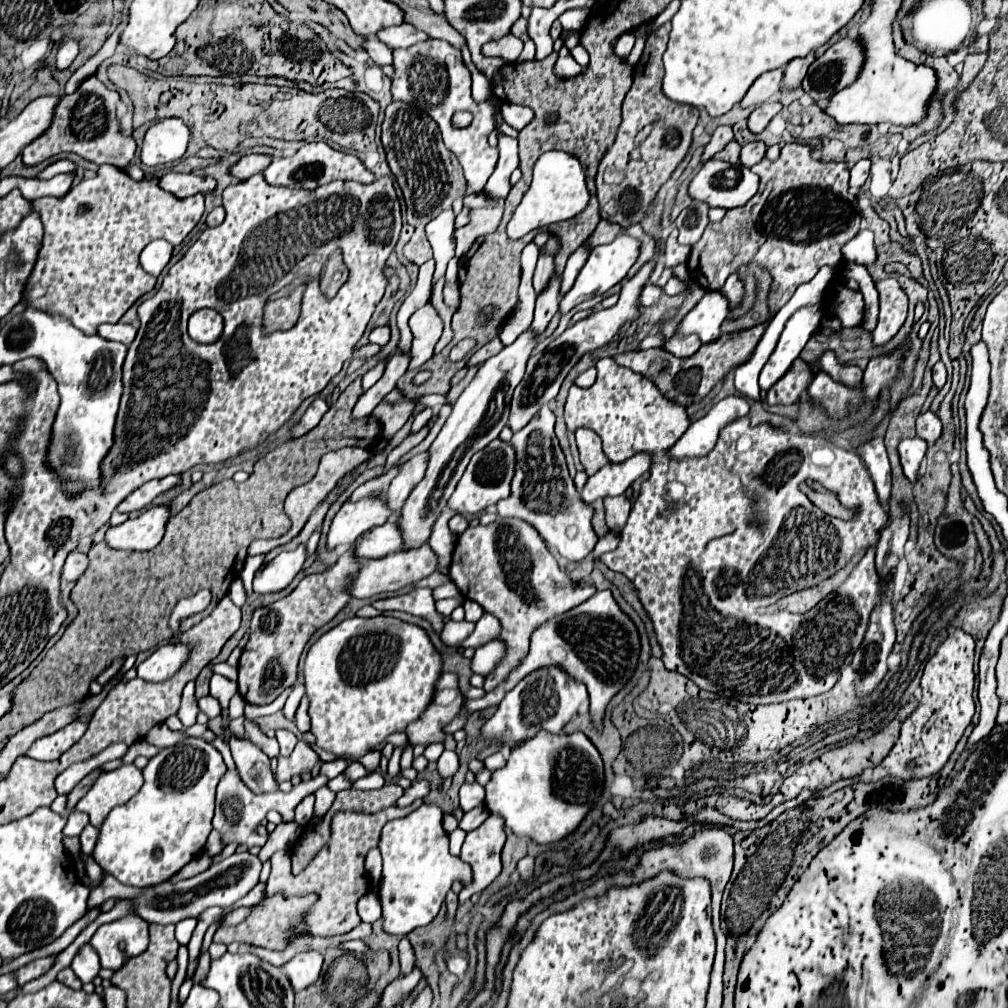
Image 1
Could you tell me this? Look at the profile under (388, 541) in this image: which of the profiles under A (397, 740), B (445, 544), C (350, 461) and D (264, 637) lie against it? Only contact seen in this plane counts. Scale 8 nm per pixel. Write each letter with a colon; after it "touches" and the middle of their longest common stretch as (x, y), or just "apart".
A: apart
B: apart
C: apart
D: touches (358, 555)

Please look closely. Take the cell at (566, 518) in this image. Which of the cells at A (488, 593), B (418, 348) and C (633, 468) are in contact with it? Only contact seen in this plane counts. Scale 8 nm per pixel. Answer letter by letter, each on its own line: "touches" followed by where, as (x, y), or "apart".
A: touches (532, 526)
B: apart
C: touches (584, 499)

